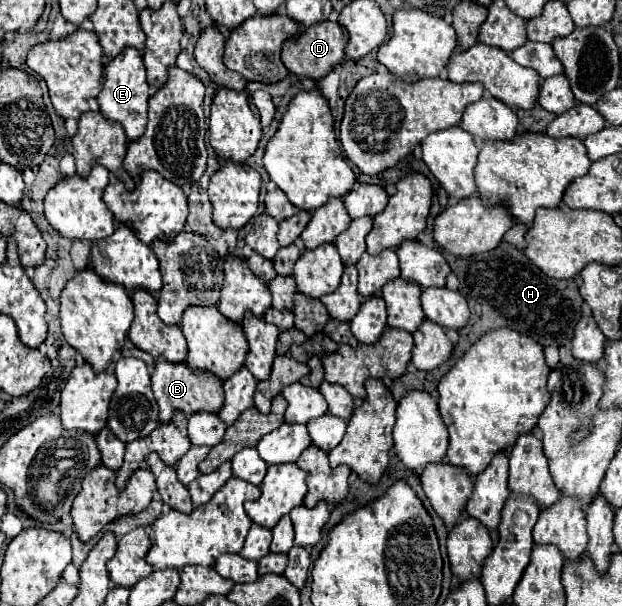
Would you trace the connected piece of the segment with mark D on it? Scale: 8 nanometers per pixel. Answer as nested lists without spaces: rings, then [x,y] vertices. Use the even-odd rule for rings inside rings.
[[[324,20],[320,24],[312,24],[312,28],[302,28],[300,36],[286,40],[282,48],[282,62],[288,68],[288,72],[298,74],[300,78],[312,78],[318,80],[328,74],[328,70],[342,62],[344,58],[344,46],[346,46],[346,30],[338,22]]]

